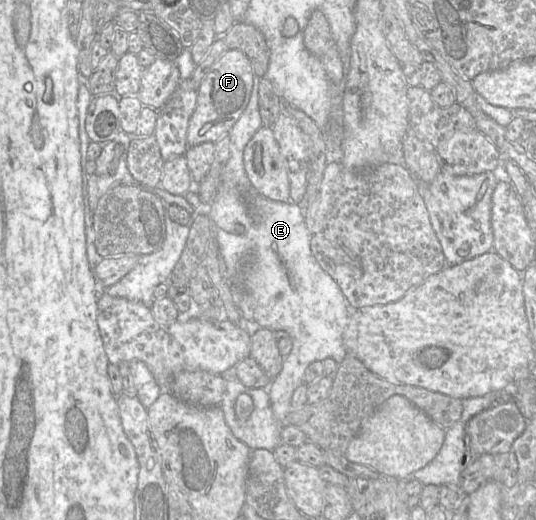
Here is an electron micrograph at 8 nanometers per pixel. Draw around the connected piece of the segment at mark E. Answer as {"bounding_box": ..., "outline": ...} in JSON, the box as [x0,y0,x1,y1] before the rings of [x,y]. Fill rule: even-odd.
{"bounding_box":[208,76,352,451],"outline":[[[254,76],[248,105],[229,131],[231,154],[220,175],[220,190],[209,207],[208,216],[214,222],[213,238],[218,243],[230,282],[233,287],[244,289],[253,299],[254,328],[283,330],[292,340],[291,352],[284,358],[281,372],[268,389],[249,388],[232,372],[224,375],[226,392],[219,406],[232,434],[252,451],[273,451],[281,444],[280,430],[292,410],[293,392],[304,383],[309,364],[326,358],[332,358],[338,364],[344,360],[347,351],[343,333],[352,310],[336,281],[322,269],[312,254],[302,208],[292,201],[279,202],[263,196],[247,176],[244,150],[262,127],[260,79]],[[231,230],[235,232],[231,233]],[[240,394],[248,394],[254,403],[252,414],[244,422],[239,421],[235,413],[236,399]]]}

